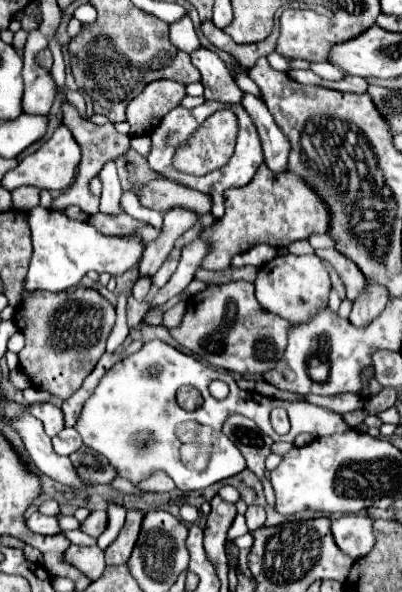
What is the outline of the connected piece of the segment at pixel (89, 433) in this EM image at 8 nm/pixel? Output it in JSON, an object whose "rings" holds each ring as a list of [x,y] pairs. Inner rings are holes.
{"rings":[[[161,340],[143,344],[141,350],[125,356],[101,378],[99,386],[83,406],[75,430],[81,434],[85,446],[103,454],[117,470],[117,476],[127,478],[131,484],[137,486],[151,474],[163,470],[175,480],[179,490],[187,492],[207,488],[223,478],[239,474],[245,468],[243,456],[237,448],[233,448],[233,442],[227,442],[222,432],[223,420],[229,414],[245,414],[245,410],[251,410],[251,418],[263,420],[265,426],[271,428],[273,440],[293,442],[301,432],[309,432],[317,438],[351,430],[341,414],[329,412],[327,408],[309,402],[281,402],[257,392],[241,390],[227,370],[203,364]],[[213,380],[229,384],[231,392],[225,400],[215,400],[209,394],[209,384]],[[183,384],[193,384],[203,394],[205,402],[199,410],[185,412],[177,404],[175,392]],[[275,406],[283,406],[289,414],[291,430],[285,436],[277,436],[269,424],[269,412]]]}

